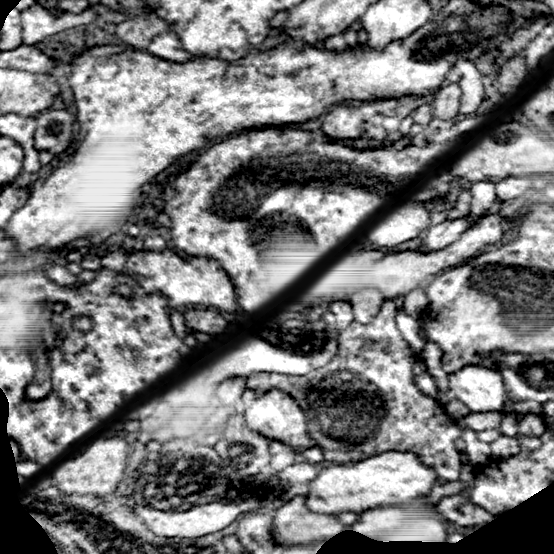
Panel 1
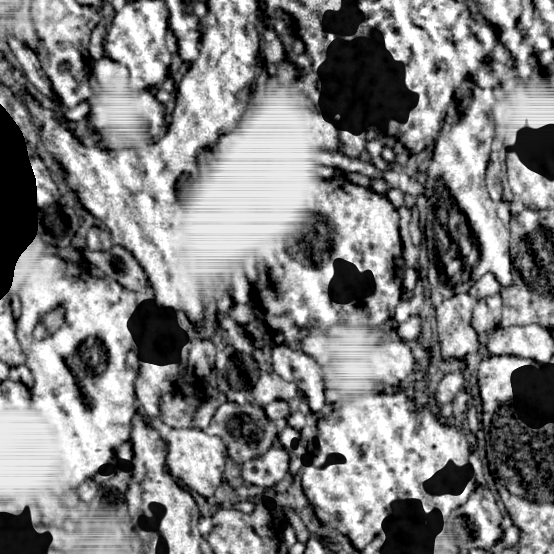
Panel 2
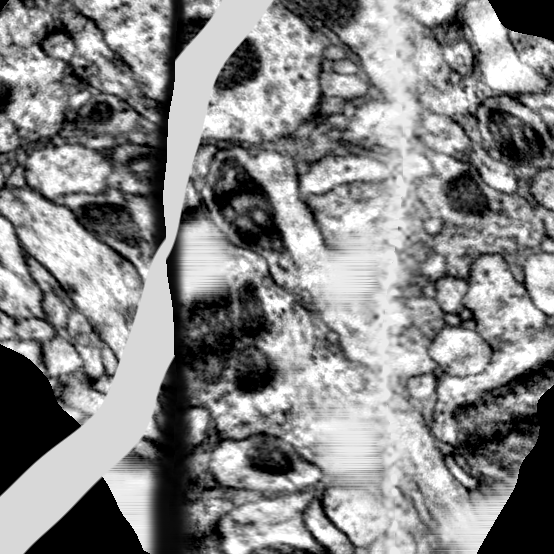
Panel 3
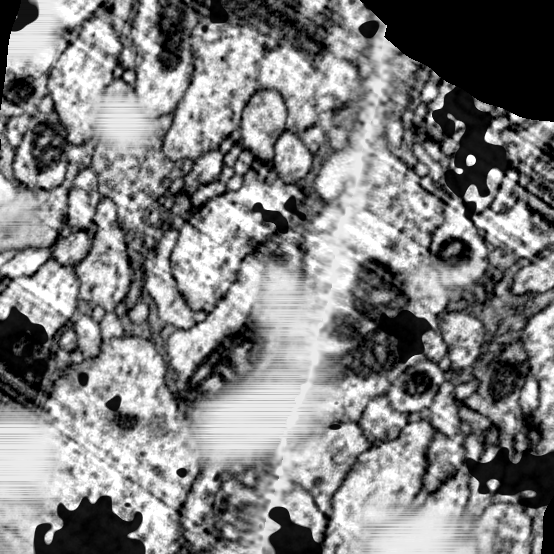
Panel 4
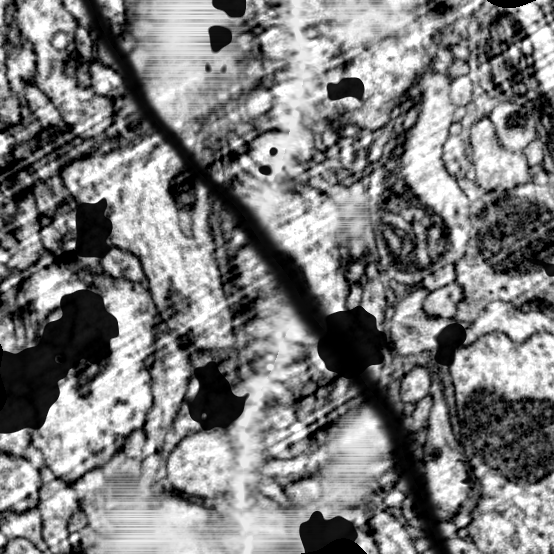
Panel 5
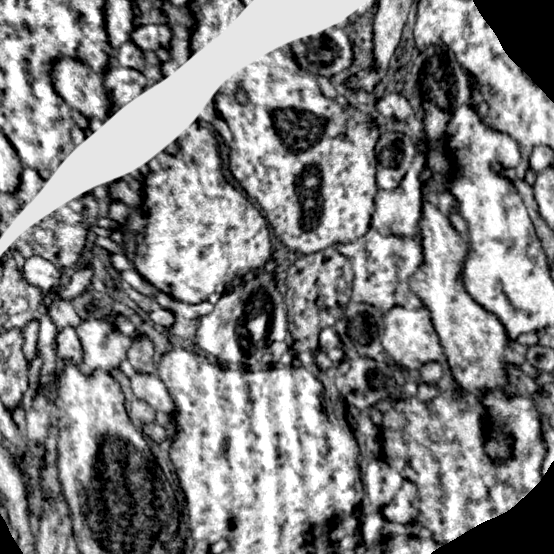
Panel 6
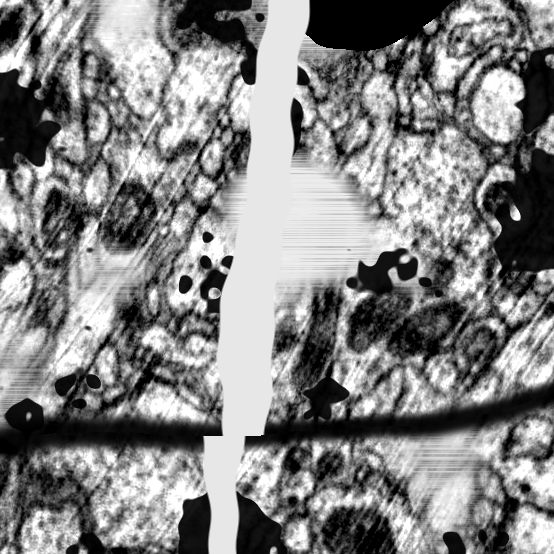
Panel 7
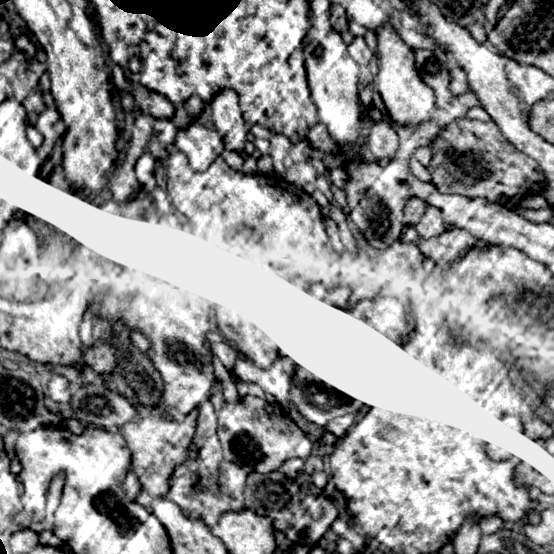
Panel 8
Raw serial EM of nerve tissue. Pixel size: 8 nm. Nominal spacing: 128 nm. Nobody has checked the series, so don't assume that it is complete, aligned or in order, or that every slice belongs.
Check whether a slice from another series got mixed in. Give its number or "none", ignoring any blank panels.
none

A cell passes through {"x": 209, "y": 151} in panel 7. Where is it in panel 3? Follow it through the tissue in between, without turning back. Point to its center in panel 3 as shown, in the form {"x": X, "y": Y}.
{"x": 451, "y": 289}

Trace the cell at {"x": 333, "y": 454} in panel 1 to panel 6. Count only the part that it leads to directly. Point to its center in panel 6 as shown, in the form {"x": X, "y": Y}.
{"x": 2, "y": 354}

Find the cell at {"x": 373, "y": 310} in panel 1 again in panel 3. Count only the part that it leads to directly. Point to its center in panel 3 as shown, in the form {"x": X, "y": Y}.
{"x": 444, "y": 135}

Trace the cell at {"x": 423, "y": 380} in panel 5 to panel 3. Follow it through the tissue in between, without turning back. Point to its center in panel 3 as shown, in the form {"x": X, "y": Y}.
{"x": 346, "y": 86}

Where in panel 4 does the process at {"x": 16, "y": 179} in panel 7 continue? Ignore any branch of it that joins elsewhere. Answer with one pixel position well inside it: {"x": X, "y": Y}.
{"x": 17, "y": 126}

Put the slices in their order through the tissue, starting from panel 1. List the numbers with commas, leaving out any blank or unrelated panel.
1, 5, 2, 8, 6, 4, 3, 7

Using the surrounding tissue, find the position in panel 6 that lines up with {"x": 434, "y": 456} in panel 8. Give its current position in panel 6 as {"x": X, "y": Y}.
{"x": 265, "y": 461}

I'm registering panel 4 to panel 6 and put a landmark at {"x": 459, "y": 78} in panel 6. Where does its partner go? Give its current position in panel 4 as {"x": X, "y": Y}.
{"x": 527, "y": 389}

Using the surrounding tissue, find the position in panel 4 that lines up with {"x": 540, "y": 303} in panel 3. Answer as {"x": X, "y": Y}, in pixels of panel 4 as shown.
{"x": 188, "y": 68}

